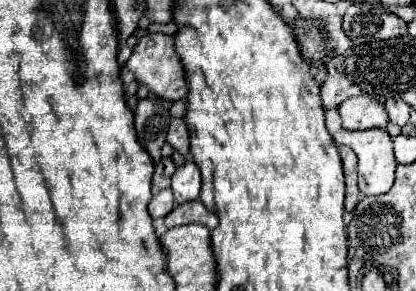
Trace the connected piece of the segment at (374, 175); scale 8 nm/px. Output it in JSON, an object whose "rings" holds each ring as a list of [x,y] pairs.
{"rings":[[[385,129],[333,133],[337,145],[347,145],[359,157],[359,189],[365,195],[383,195],[391,189],[397,161],[393,157],[393,141]]]}

